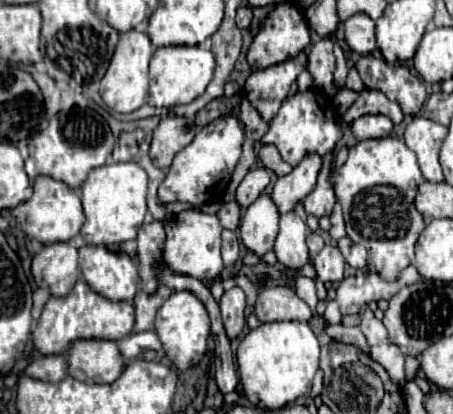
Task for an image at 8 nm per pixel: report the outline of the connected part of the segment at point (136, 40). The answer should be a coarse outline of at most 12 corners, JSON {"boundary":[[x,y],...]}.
{"boundary":[[121,35],[101,99],[117,113],[147,103],[153,45]]}

